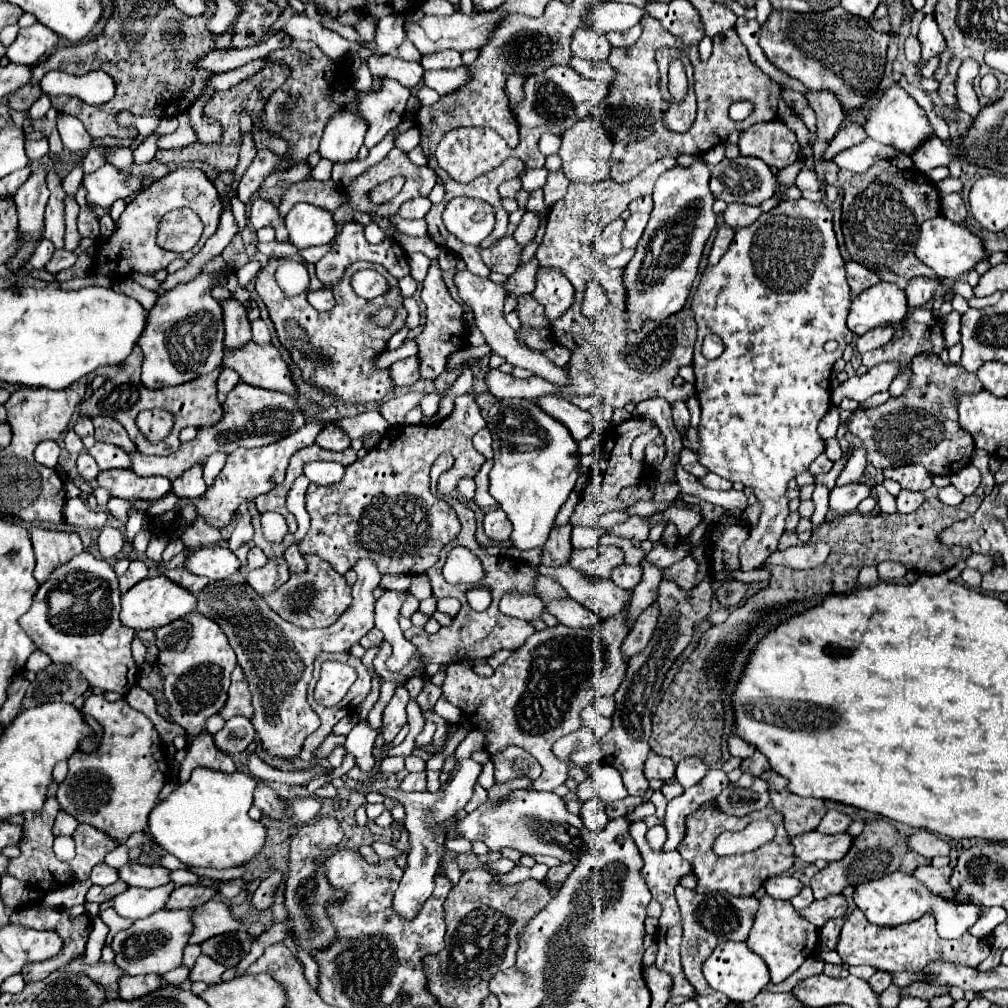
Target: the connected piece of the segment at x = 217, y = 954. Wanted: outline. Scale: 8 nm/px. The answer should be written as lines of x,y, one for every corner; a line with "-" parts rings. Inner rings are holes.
238,930
238,932
228,932
222,936
214,936
206,942
200,944
202,954
210,956
212,960
218,960
220,964
224,964
226,968
236,966
242,956
246,956
250,952
250,944
252,944
252,936
246,934
246,930

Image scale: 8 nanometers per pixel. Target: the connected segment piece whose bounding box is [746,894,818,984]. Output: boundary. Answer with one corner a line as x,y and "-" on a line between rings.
772,896
760,898
760,908
754,918
754,926
750,930
750,936
746,940
748,948
764,958
764,962
770,968
772,982
778,984
786,980
794,970
800,968
800,964
806,960
806,956
812,956
818,946
818,928
814,928
812,922
808,922
804,916
800,916
794,906
786,900
776,900

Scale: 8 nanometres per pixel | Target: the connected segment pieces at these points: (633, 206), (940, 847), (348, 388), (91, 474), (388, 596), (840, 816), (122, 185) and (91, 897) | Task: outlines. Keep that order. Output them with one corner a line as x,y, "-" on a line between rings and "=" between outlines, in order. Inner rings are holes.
652,196
636,198
634,202
630,202
628,210
630,210
630,212
652,212
=
914,830
908,838
906,844
910,846
910,850
926,856
926,858
934,858
934,856
948,856
950,846
946,840
942,840
938,834
930,832
930,830
=
270,258
268,264
258,272
256,276
256,292
262,298
262,302
266,304
268,312
270,312
270,320
276,326
278,338
282,342
282,346
288,348
292,360
300,366
304,380
314,384
316,388
328,390
334,396
346,400
346,402
374,402
374,400
382,400
388,392
392,392
392,384
390,384
390,374
388,370
374,370
372,362
378,354
384,352
386,340
396,334
402,324
404,324
404,316
406,310
402,306
402,298
398,294
398,280
394,280
382,266
380,266
380,274
388,280
388,292
366,300
360,298
358,294
354,294
352,286
350,286
350,278
352,272
346,272
344,280
338,282
334,286
334,308
328,312
318,312
314,306
310,306
310,302
306,300
306,292
294,298
288,298
280,292
276,280
274,280
274,272
276,268
282,264
282,258
-
380,308
394,308
396,316
392,320
390,326
382,328
372,320
372,314
-
290,326
298,326
304,334
306,340
310,344
310,350
300,350
296,348
296,344
290,340
288,330
=
82,452
80,456
78,456
78,472
80,472
80,476
84,478
84,480
96,480
96,476
100,474
100,468
98,468
98,464
96,464
96,460
88,454
88,452
=
386,590
375,605
375,627
384,634
384,639
392,646
392,656
388,658
388,668
398,672
414,654
414,646
406,640
398,624
400,608
408,598
408,590
=
828,810
816,830
824,834
838,834
838,832
846,832
850,824
852,824
852,816
838,810
=
110,166
86,174
82,180
82,186
86,188
86,200
92,208
110,208
114,200
134,194
138,184
140,178
118,172
=
122,880
110,884
110,886
92,886
88,890
88,894
86,894
86,902
98,902
98,904
100,902
110,902
110,900
114,900
118,894
122,894
126,890
128,890
128,886

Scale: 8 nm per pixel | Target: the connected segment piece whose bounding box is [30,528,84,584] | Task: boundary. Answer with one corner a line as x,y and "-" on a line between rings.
30,528
30,536
32,536
34,554
36,554
34,578
38,580
38,584
44,584
58,566
66,564
68,560
84,552
84,546
78,534

